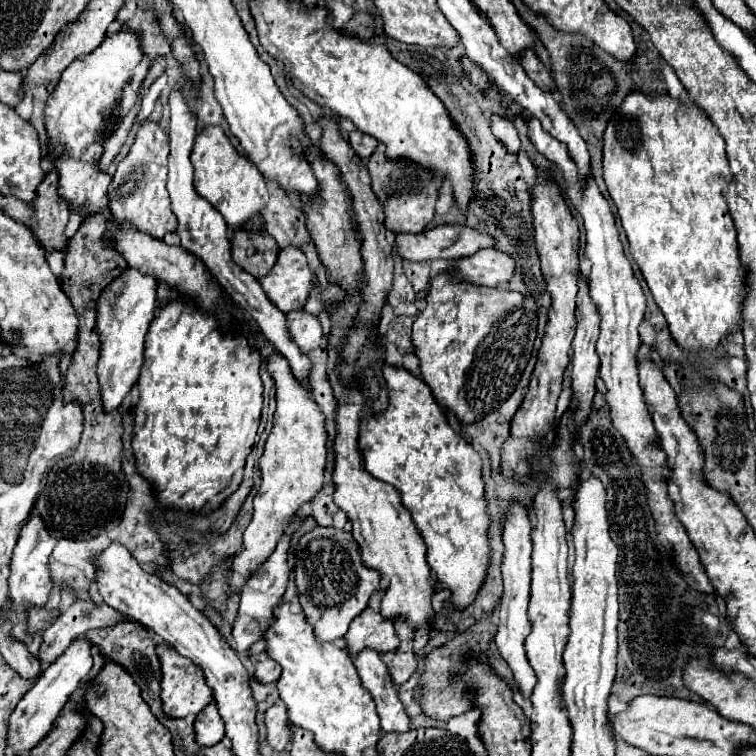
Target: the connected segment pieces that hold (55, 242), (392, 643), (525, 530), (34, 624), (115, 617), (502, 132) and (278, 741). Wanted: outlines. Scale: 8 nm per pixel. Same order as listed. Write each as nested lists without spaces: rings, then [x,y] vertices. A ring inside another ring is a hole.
[[[57,169],[45,175],[39,185],[39,197],[31,203],[35,209],[33,233],[39,237],[45,249],[63,249],[67,245],[65,225],[71,213],[67,199],[59,197],[57,191]]]
[[[375,593],[369,599],[369,605],[365,607],[365,611],[351,621],[351,627],[343,637],[343,647],[351,657],[355,653],[361,653],[363,649],[389,653],[399,647],[393,621],[381,617],[379,603],[381,603],[381,593]]]
[[[519,505],[511,507],[507,525],[503,529],[503,543],[505,543],[505,555],[501,563],[503,571],[503,599],[501,599],[501,623],[495,635],[495,643],[499,647],[501,657],[509,663],[513,677],[517,681],[517,687],[521,689],[523,697],[529,699],[533,693],[533,687],[537,683],[535,671],[531,669],[531,663],[525,653],[525,639],[531,633],[531,619],[529,619],[529,599],[531,599],[531,521]]]
[[[31,607],[27,609],[27,621],[29,621],[29,633],[41,635],[45,629],[45,623],[51,623],[59,615],[59,609],[47,609],[47,607]]]
[[[75,601],[45,633],[43,633],[43,643],[41,643],[41,649],[39,649],[39,659],[43,661],[43,663],[53,663],[65,649],[59,649],[59,647],[69,647],[69,643],[71,643],[71,637],[73,635],[81,635],[81,633],[85,633],[85,631],[89,631],[89,629],[95,629],[95,627],[103,627],[103,625],[113,625],[113,623],[117,623],[117,621],[121,621],[121,619],[127,619],[127,617],[123,617],[119,611],[115,611],[115,609],[111,609],[109,605],[95,605],[95,603],[91,603],[91,601]]]
[[[493,117],[491,125],[493,125],[493,135],[507,147],[509,153],[515,153],[515,155],[517,155],[519,149],[521,149],[521,141],[519,141],[519,137],[517,137],[517,131],[515,131],[511,119]]]
[[[275,703],[265,713],[265,727],[267,727],[267,743],[273,751],[283,751],[291,741],[291,733],[287,729],[289,717],[287,707],[283,703]]]

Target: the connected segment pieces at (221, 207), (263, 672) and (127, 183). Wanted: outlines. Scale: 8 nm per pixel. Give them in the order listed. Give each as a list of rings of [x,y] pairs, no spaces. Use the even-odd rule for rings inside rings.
[[[207,127],[197,135],[191,163],[195,167],[195,191],[225,217],[227,227],[237,229],[241,225],[247,225],[267,205],[269,193],[265,187],[265,179],[247,157],[235,151],[221,127]]]
[[[265,651],[259,655],[251,655],[251,661],[255,665],[255,677],[259,683],[271,683],[279,679],[279,663],[275,659],[271,659]]]
[[[143,123],[141,129],[137,131],[135,143],[129,151],[129,155],[119,163],[117,173],[109,185],[109,211],[111,211],[111,223],[123,227],[123,225],[131,225],[135,229],[139,229],[141,233],[147,233],[155,239],[163,239],[165,233],[175,231],[175,215],[171,211],[171,201],[169,201],[169,191],[165,189],[167,183],[167,157],[169,157],[169,139],[163,133],[163,129],[157,123]]]

